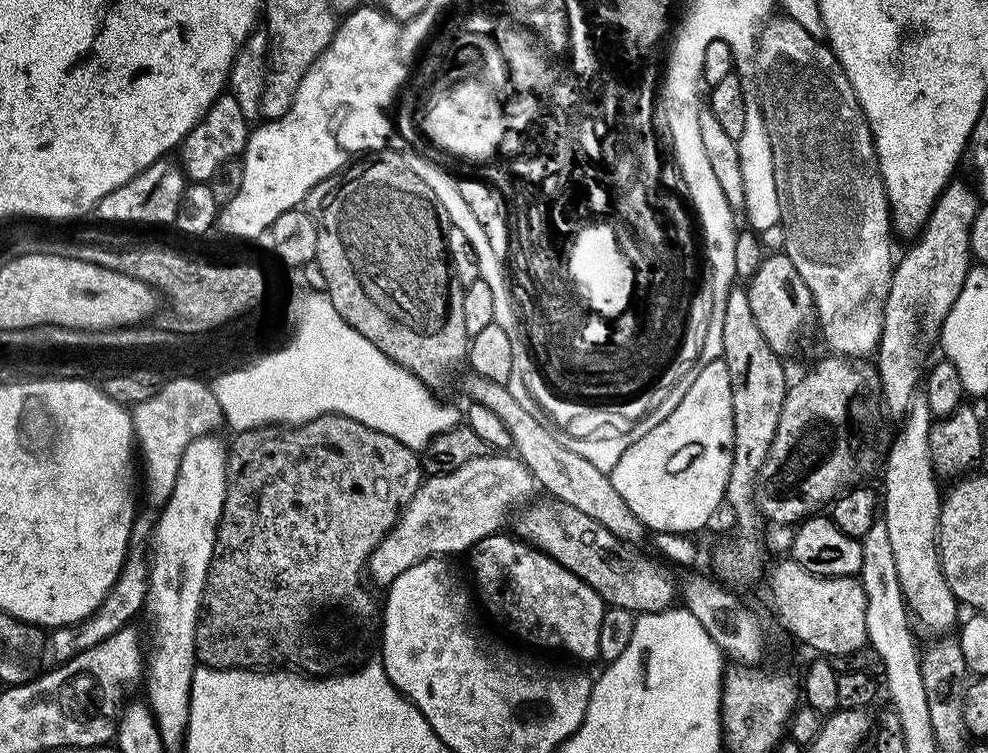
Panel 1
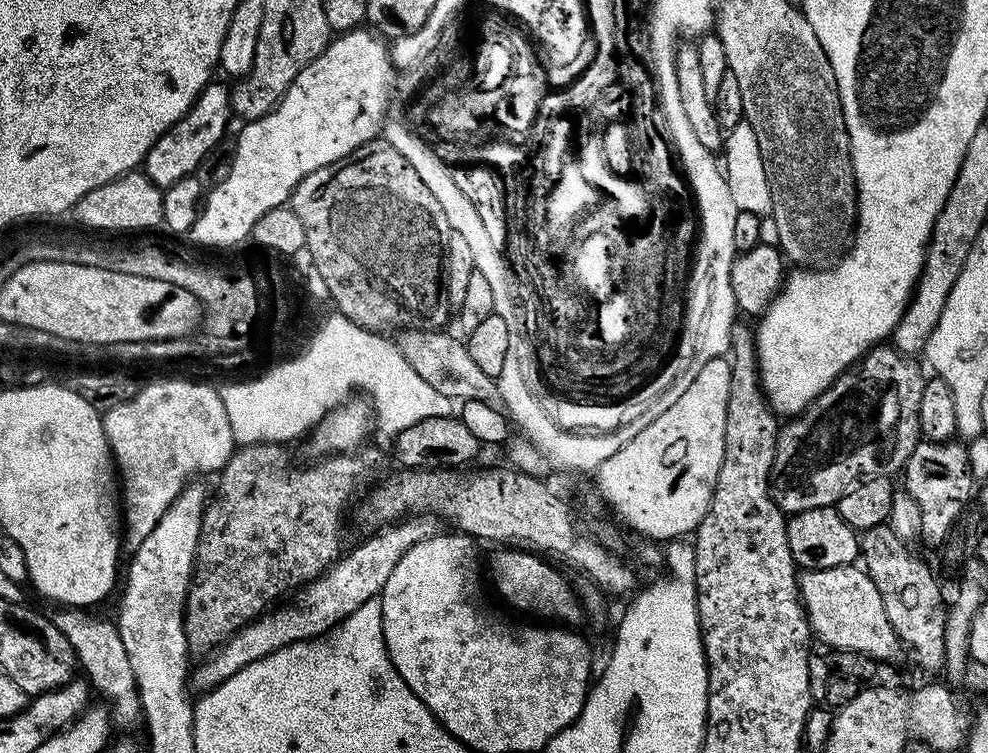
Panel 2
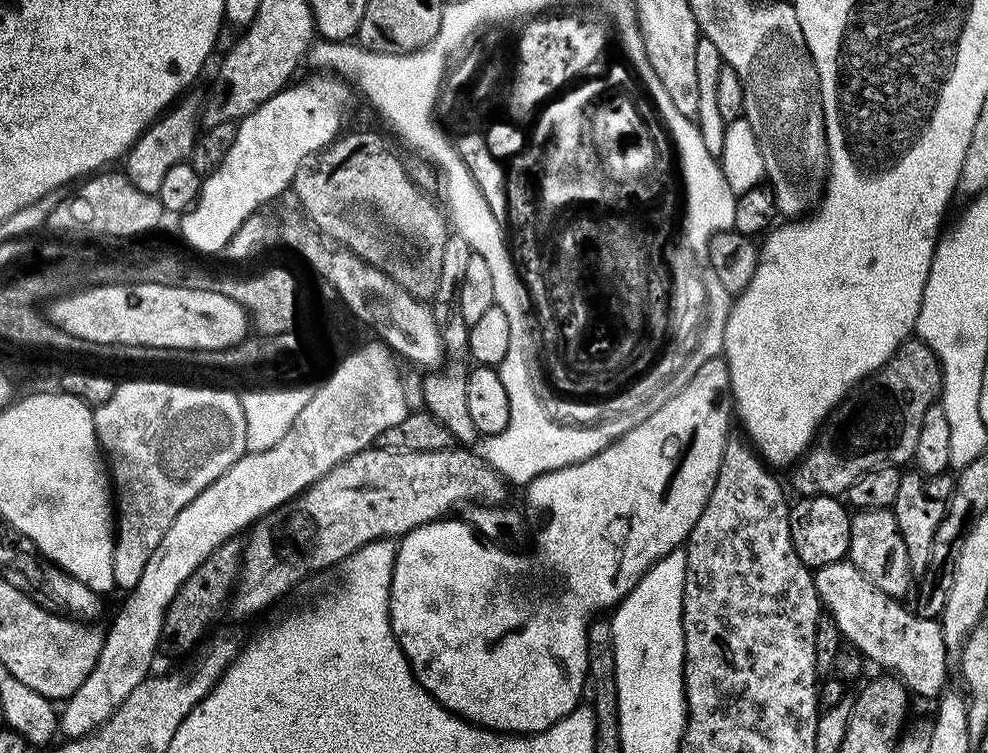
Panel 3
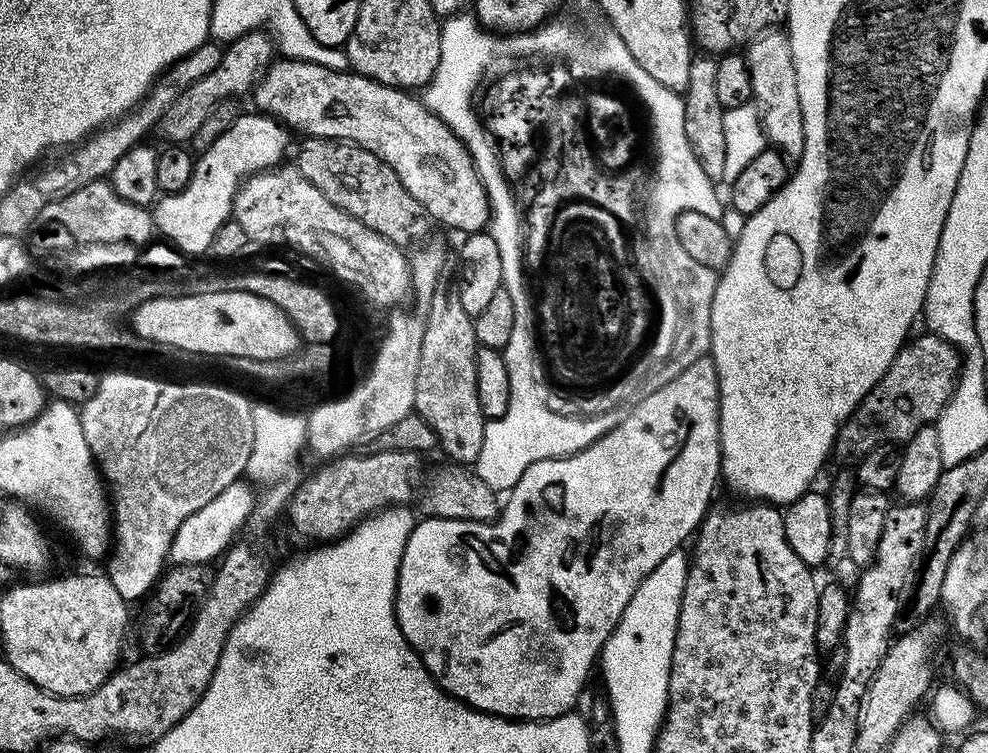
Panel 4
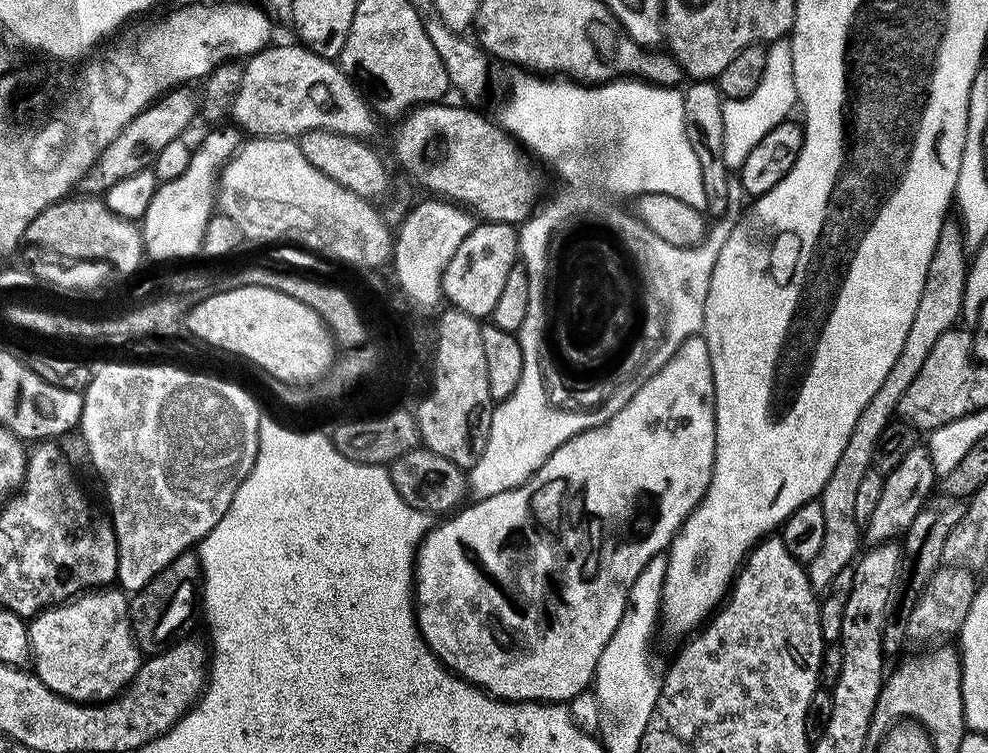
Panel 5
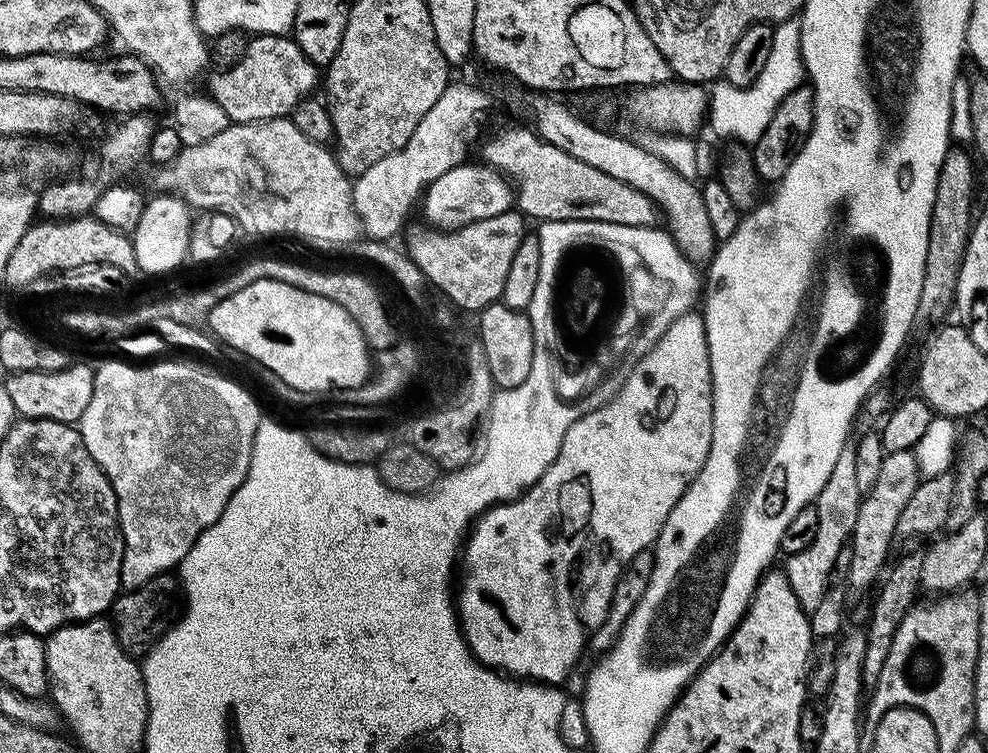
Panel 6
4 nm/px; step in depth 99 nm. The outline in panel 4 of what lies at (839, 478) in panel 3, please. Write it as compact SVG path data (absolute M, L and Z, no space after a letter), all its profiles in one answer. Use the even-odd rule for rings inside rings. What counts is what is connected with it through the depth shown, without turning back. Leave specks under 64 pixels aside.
M931 334L923 335L924 336L918 337L917 340L912 338L905 343L904 347L900 349L900 353L898 353L898 355L896 355L894 358L892 365L890 365L886 370L886 374L882 377L879 384L868 391L866 398L858 407L856 407L855 412L849 416L848 423L840 427L840 433L836 435L836 446L834 449L837 457L840 455L842 459L848 460L852 455L854 455L853 457L859 458L863 456L864 453L870 452L878 446L882 446L886 442L897 446L903 446L910 438L914 438L914 434L918 434L918 430L922 430L922 426L926 426L927 424L935 424L936 421L940 419L940 415L942 414L945 404L947 404L948 400L952 397L952 391L956 388L956 382L962 367L962 357L960 353L956 351L955 346L941 338L941 336L934 336Z

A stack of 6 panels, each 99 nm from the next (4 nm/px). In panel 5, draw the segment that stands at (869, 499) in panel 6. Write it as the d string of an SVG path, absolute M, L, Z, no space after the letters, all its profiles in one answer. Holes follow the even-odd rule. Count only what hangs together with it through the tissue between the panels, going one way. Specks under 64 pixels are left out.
M917 446L914 450L910 450L910 454L906 454L906 458L902 458L902 462L898 462L898 466L894 466L894 470L890 470L884 476L882 494L874 506L874 514L870 514L870 518L862 528L863 543L868 546L886 544L907 532L914 518L918 518L918 514L933 495L932 487L935 484L937 487L938 477L927 447Z

